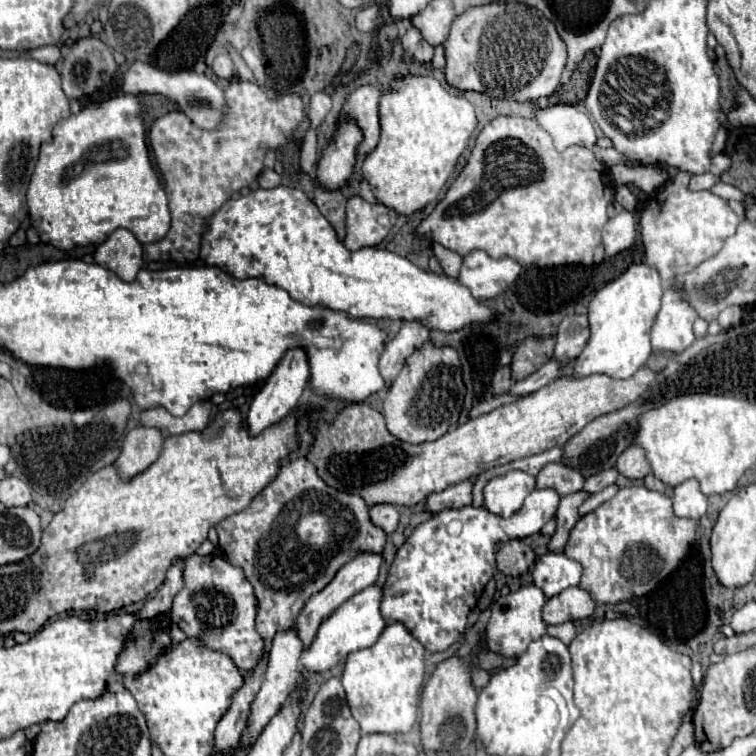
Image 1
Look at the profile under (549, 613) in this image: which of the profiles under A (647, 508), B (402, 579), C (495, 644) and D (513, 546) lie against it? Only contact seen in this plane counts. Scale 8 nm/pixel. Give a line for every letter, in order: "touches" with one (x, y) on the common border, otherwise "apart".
A: touches (589, 593)
B: apart
C: touches (542, 613)
D: apart

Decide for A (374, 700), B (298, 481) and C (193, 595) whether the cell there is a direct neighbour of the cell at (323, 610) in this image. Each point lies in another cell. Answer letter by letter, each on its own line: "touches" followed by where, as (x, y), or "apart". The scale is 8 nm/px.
A: apart
B: touches (331, 580)
C: apart

